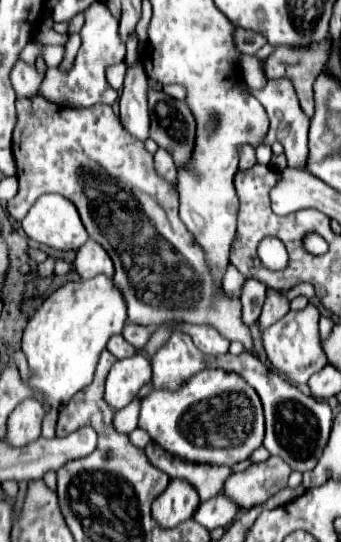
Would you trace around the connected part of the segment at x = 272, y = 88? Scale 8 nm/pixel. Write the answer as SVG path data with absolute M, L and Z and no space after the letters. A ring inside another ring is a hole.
M274 78L274 80L268 80L268 84L260 91L250 91L243 82L242 88L250 94L254 94L258 98L258 102L262 102L262 106L268 112L270 130L268 130L268 136L266 136L264 142L268 142L268 144L280 142L284 146L288 166L290 168L304 168L308 164L308 126L310 126L310 118L300 110L300 104L298 104L292 82L288 78Z

